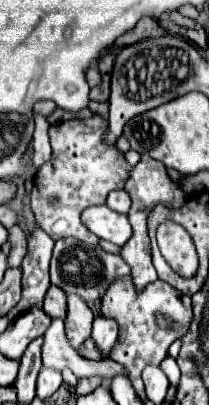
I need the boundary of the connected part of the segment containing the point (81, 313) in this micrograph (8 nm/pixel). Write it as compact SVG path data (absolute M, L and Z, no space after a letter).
M69 295L67 307L69 309L67 309L67 317L65 317L65 333L67 333L67 339L73 345L73 349L79 349L81 343L91 335L93 311L77 295Z

